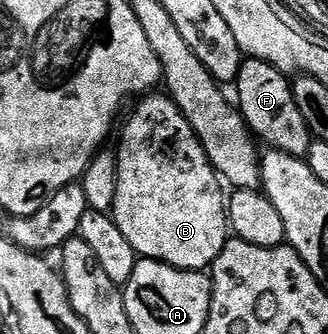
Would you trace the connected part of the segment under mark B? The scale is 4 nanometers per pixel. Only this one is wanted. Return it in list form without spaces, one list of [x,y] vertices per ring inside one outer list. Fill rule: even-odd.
[[[148,95],[124,125],[120,149],[115,150],[118,163],[118,195],[110,216],[118,223],[118,231],[126,235],[130,247],[141,258],[161,261],[176,269],[207,270],[218,259],[222,247],[230,240],[225,186],[210,163],[202,143],[171,97]]]

